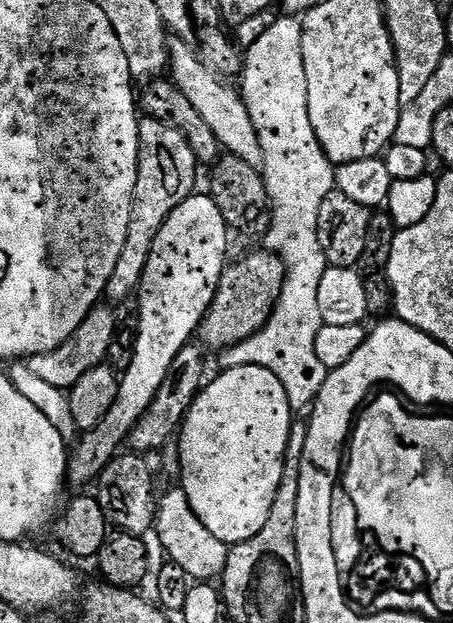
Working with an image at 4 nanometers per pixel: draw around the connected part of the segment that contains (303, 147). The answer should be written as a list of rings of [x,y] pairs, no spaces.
[[[288,18],[285,24],[276,24],[273,28],[268,28],[261,34],[260,40],[256,40],[249,46],[248,52],[243,53],[242,56],[242,77],[244,76],[244,88],[242,87],[242,95],[244,104],[248,107],[250,118],[254,122],[255,129],[258,130],[258,140],[262,142],[262,152],[264,154],[264,166],[262,175],[264,177],[264,185],[268,191],[268,199],[270,201],[270,211],[272,220],[268,224],[268,231],[263,233],[262,240],[264,240],[263,247],[279,256],[280,260],[285,266],[284,285],[280,291],[280,296],[276,300],[276,304],[272,307],[272,312],[268,316],[268,321],[261,326],[260,331],[256,332],[250,338],[246,338],[241,344],[236,344],[233,348],[223,349],[219,367],[237,368],[238,366],[262,366],[266,370],[270,370],[282,382],[282,386],[288,395],[288,401],[292,407],[293,413],[304,414],[309,411],[316,403],[316,395],[322,390],[322,386],[326,382],[329,374],[329,369],[326,365],[322,364],[321,358],[318,358],[318,353],[315,349],[315,342],[318,339],[318,332],[321,327],[326,323],[322,310],[318,306],[318,285],[322,283],[322,274],[326,274],[328,269],[328,255],[326,250],[322,250],[322,238],[318,238],[318,210],[322,210],[322,198],[326,198],[326,194],[330,194],[336,188],[336,171],[328,155],[322,150],[322,146],[318,142],[318,134],[314,132],[314,126],[310,124],[310,106],[308,105],[308,91],[306,90],[306,66],[302,62],[302,27],[299,23],[296,24],[295,19]]]

